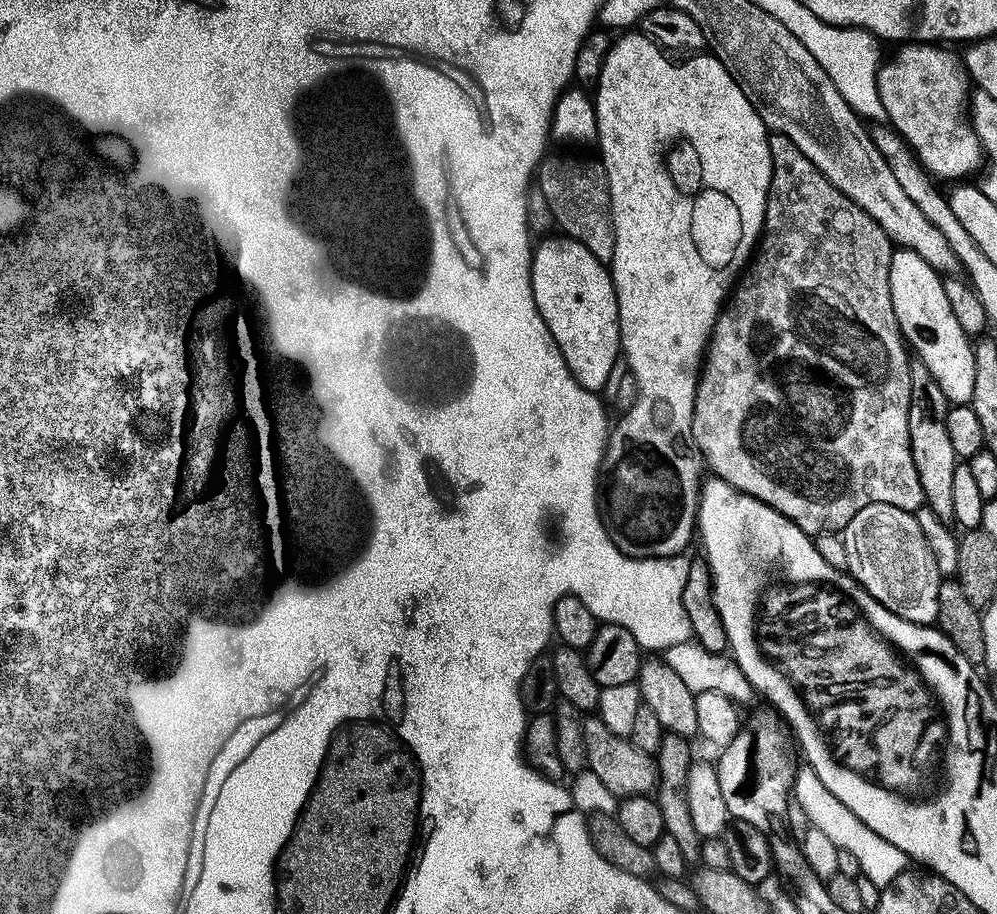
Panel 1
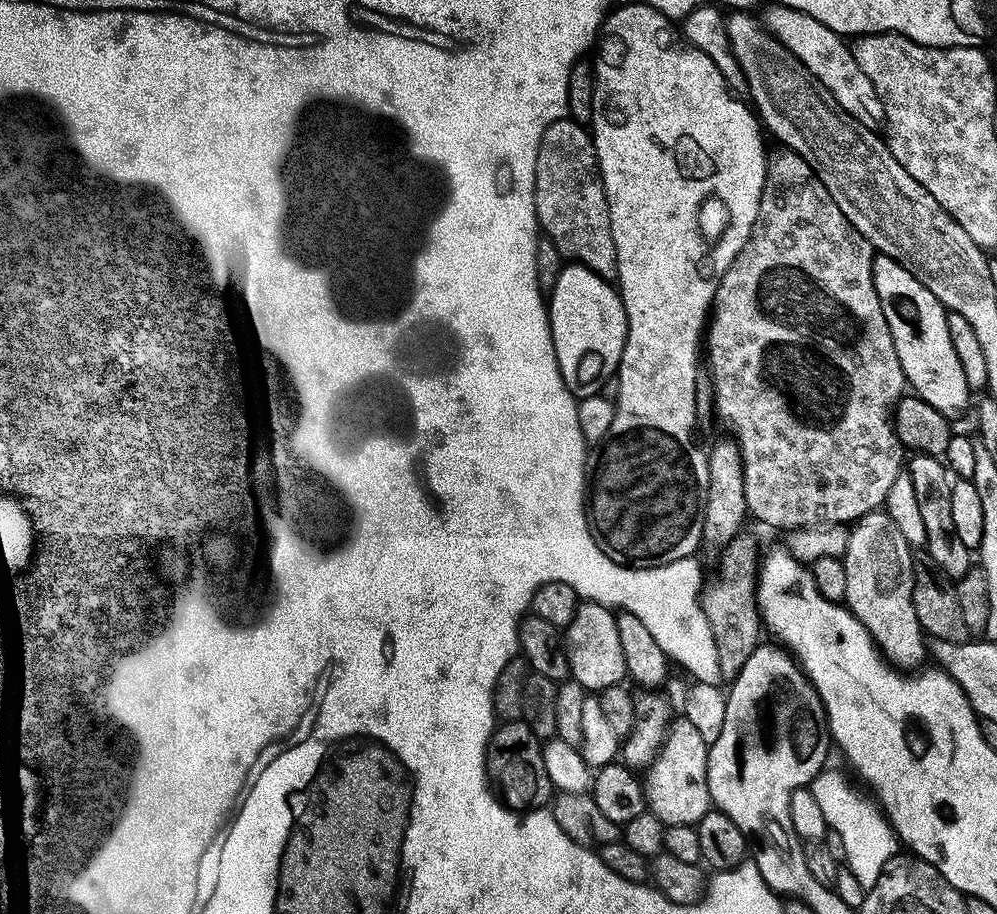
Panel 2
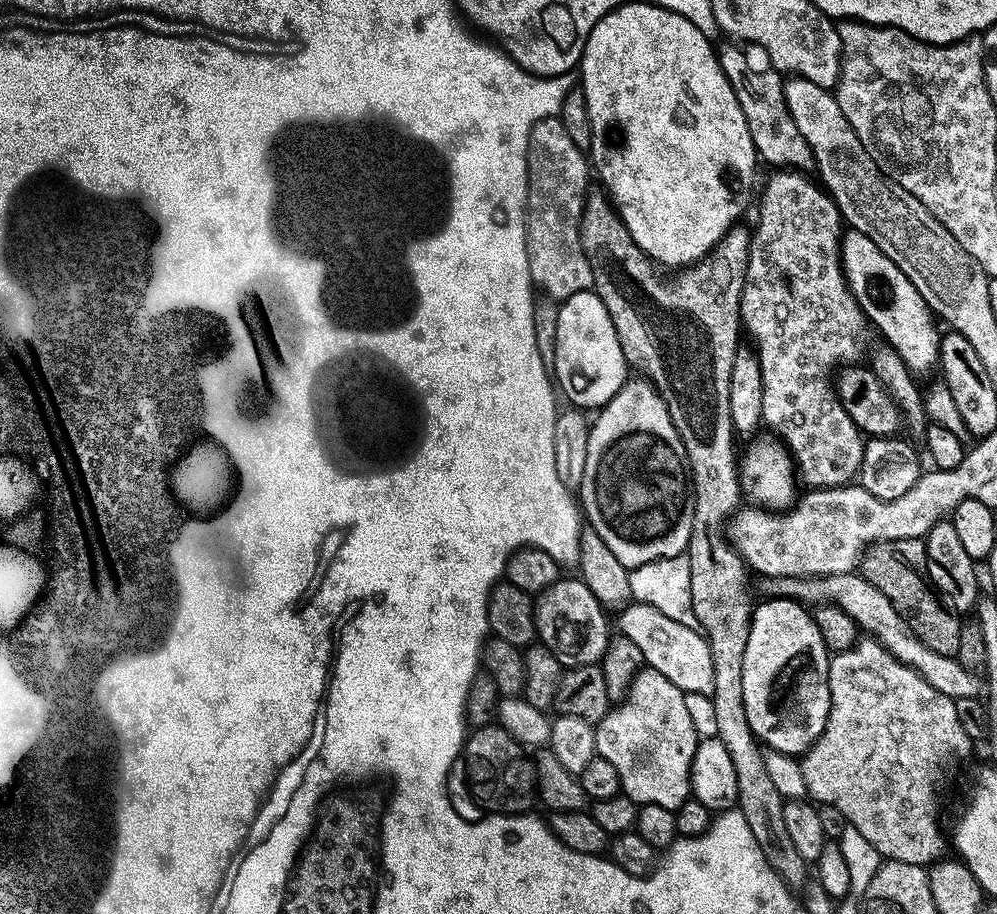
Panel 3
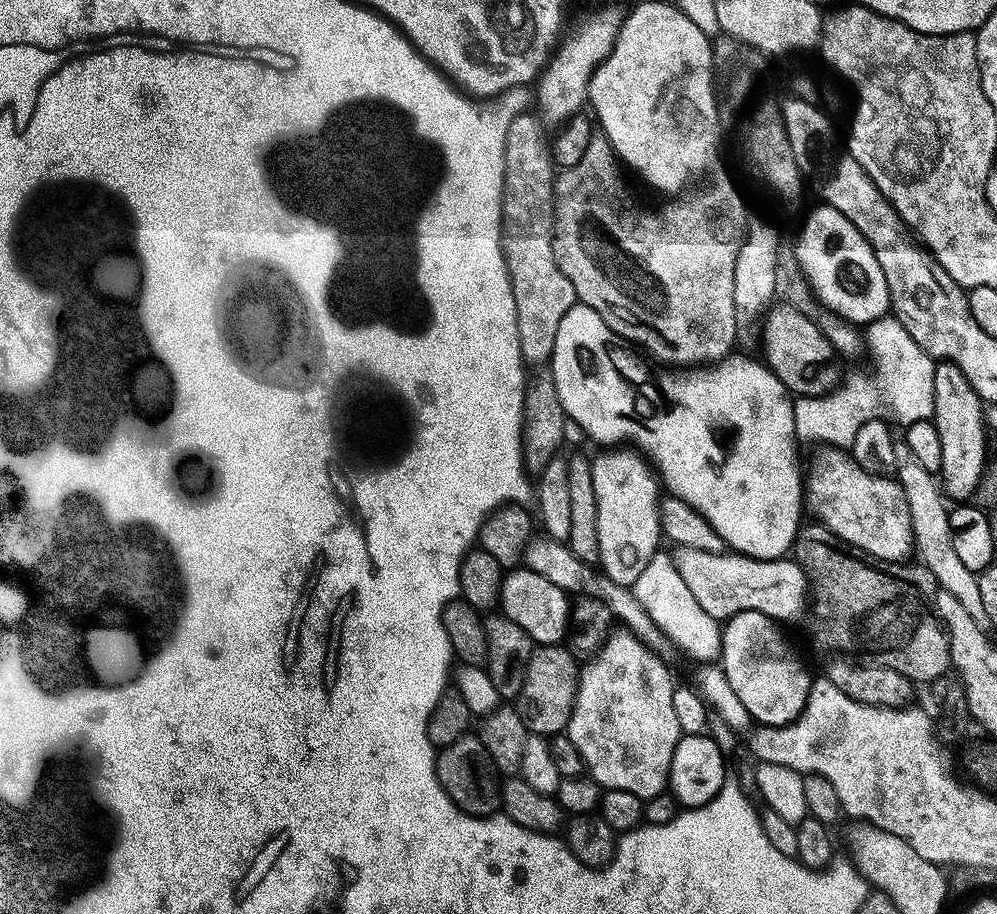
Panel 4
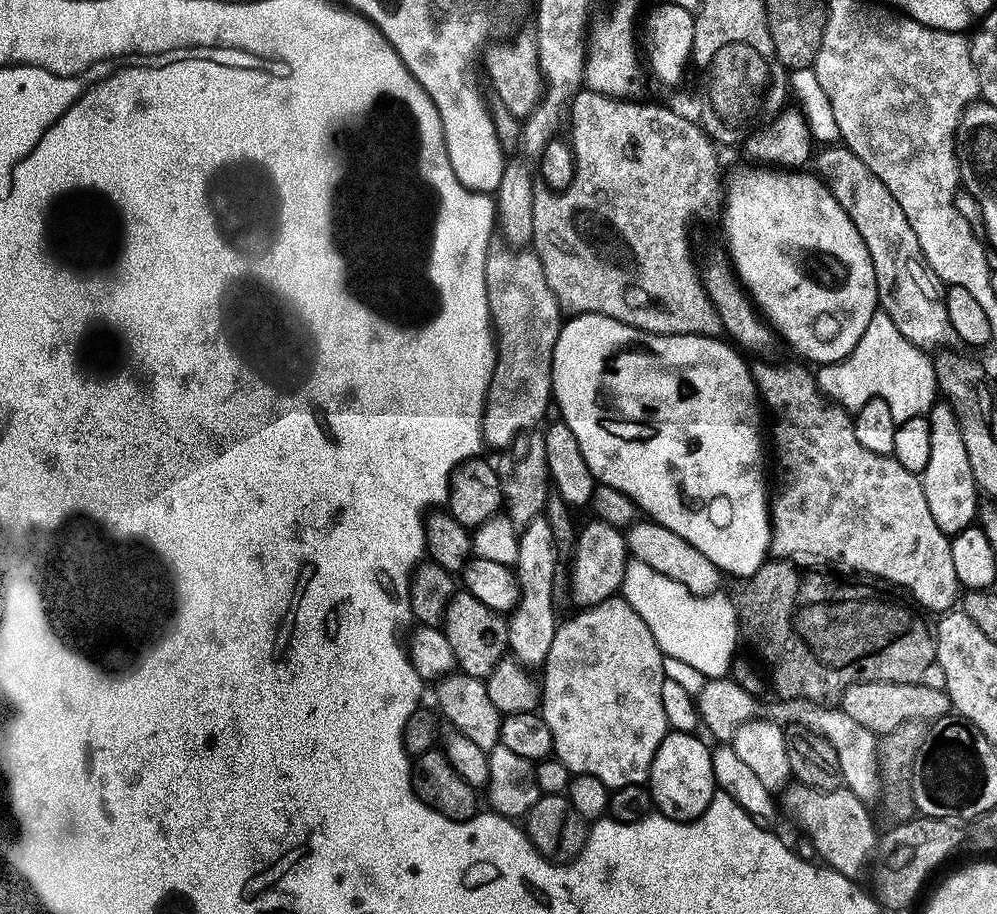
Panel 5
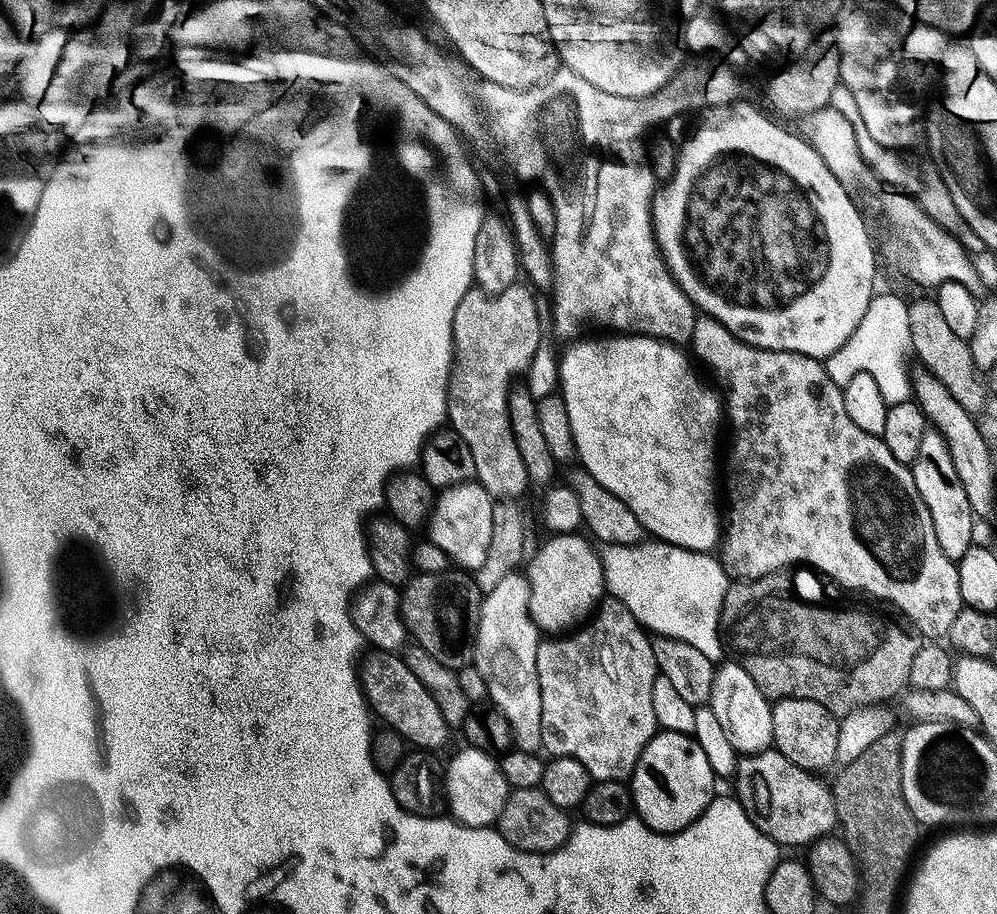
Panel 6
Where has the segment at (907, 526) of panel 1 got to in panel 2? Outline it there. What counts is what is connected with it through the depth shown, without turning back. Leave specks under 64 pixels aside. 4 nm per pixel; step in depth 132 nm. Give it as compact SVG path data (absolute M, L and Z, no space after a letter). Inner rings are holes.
M868 512L851 525L842 553L846 570L847 607L863 624L876 641L881 653L893 665L920 664L926 660L926 636L916 616L913 594L918 587L916 568L912 565L913 545L902 538L887 512Z

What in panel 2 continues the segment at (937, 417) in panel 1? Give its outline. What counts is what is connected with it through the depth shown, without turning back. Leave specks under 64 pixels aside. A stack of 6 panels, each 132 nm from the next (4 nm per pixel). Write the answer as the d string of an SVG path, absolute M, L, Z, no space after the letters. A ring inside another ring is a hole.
M916 454L907 461L906 472L914 482L914 494L918 494L918 510L922 514L922 522L926 525L926 551L929 558L946 575L954 578L964 577L974 566L974 552L958 539L954 527L954 517L950 507L953 481L948 480L950 472L945 461L935 456Z

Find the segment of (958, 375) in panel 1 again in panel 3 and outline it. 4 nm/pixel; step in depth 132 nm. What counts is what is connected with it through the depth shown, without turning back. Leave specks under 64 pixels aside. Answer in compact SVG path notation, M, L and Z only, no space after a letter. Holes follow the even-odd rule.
M848 230L843 233L840 263L852 297L858 302L871 327L873 324L884 335L883 339L898 353L904 365L913 374L935 369L940 359L941 333L936 332L934 313L928 308L922 294L918 294L910 278L906 278L906 274L902 274L902 270L898 270L898 266L894 266L894 262L890 262L890 258L886 258L886 254L882 254L882 250L878 250L878 246L874 246L874 242L870 242L870 238L861 232Z

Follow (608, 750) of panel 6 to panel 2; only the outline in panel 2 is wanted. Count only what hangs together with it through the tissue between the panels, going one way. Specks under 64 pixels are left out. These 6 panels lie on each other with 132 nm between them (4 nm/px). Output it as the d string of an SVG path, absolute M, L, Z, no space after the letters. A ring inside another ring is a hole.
M680 718L673 719L659 755L646 772L647 807L664 825L694 826L711 811L708 784L709 747L702 734L694 731L691 724Z

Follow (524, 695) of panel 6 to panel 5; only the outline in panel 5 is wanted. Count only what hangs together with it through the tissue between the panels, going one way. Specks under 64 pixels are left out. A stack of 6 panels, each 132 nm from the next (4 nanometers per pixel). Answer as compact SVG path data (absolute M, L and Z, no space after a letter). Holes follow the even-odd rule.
M544 514L535 516L524 529L519 533L520 546L518 548L518 558L514 565L516 580L520 583L520 601L512 609L507 617L508 625L508 646L511 655L525 666L543 665L546 654L550 650L550 642L554 642L554 630L558 623L557 609L551 602L551 582L554 575L555 550L552 545L550 523Z

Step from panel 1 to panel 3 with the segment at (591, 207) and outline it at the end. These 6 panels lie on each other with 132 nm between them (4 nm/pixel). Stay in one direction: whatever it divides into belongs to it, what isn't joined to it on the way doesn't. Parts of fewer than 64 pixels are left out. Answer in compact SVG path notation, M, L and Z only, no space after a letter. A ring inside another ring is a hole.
M559 116L542 118L530 130L526 205L528 265L533 285L555 302L589 291L594 285L594 272L580 242L584 198L590 191L588 172L590 176L589 157L566 134Z

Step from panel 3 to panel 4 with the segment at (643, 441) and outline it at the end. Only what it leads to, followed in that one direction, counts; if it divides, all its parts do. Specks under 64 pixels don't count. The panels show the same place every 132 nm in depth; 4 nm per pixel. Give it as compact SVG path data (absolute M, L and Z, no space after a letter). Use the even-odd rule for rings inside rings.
M616 446L604 450L600 457L592 460L592 481L594 498L598 498L598 550L600 551L599 571L608 577L610 582L627 588L635 585L638 574L646 570L650 558L655 556L661 547L660 506L662 485L654 475L651 463L639 451L628 446Z

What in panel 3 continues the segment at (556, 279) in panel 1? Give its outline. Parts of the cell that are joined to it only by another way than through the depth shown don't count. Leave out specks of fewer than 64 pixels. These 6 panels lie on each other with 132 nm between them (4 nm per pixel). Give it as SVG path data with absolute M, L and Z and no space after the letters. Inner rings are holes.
M596 291L579 292L559 305L554 362L554 380L559 391L568 395L572 403L569 405L580 410L603 408L629 379L629 362L624 357L614 322Z

